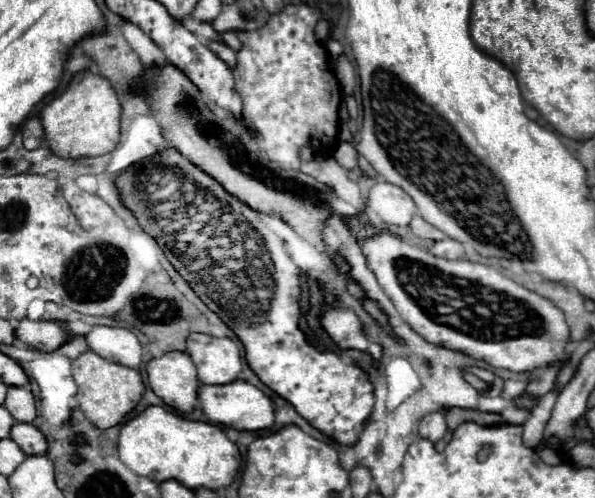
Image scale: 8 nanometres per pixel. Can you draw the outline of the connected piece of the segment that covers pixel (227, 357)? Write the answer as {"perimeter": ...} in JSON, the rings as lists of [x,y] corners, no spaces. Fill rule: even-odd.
{"perimeter":[[[189,334],[187,354],[195,362],[201,384],[227,384],[237,380],[241,372],[241,354],[231,338]]]}

